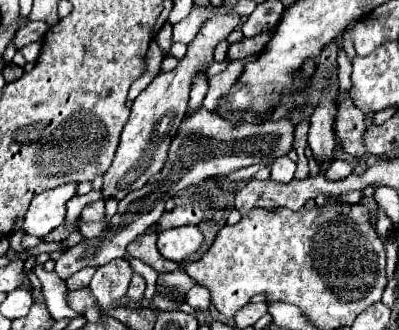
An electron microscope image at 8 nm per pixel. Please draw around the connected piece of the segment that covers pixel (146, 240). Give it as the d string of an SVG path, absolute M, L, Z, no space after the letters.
M141 234L137 236L129 246L127 252L135 258L141 258L143 262L147 262L149 266L153 266L157 272L167 272L167 270L177 270L179 264L173 260L167 260L159 254L157 250L157 234Z

